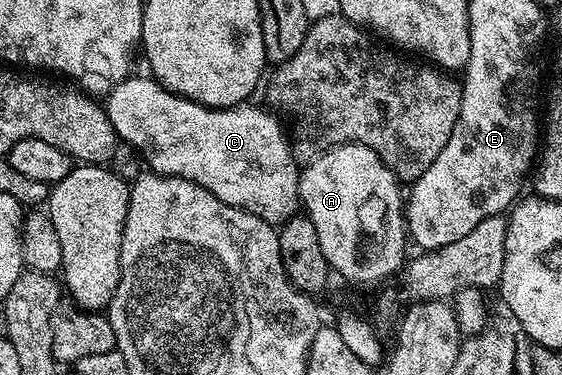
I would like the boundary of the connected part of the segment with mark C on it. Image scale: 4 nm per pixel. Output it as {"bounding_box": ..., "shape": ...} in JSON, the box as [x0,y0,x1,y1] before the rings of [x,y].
{"bounding_box":[105,77,301,225],"shape":[[[128,77],[122,79],[112,91],[107,92],[105,96],[105,110],[109,121],[113,125],[116,136],[132,151],[141,156],[142,162],[147,163],[152,172],[157,175],[172,175],[173,177],[181,177],[182,179],[191,179],[197,185],[204,187],[209,193],[213,193],[213,197],[217,197],[221,201],[225,201],[225,205],[233,205],[240,207],[242,211],[252,211],[257,217],[261,217],[266,223],[272,225],[282,225],[300,210],[301,204],[299,201],[299,173],[301,170],[300,164],[297,162],[297,156],[293,150],[292,144],[289,142],[289,135],[283,132],[283,127],[279,124],[280,116],[274,110],[263,107],[247,107],[251,105],[240,105],[238,107],[206,107],[200,103],[195,103],[192,99],[183,99],[179,95],[174,95],[172,91],[167,91],[162,85],[155,82],[154,78],[146,77],[147,79],[134,79]]]}

